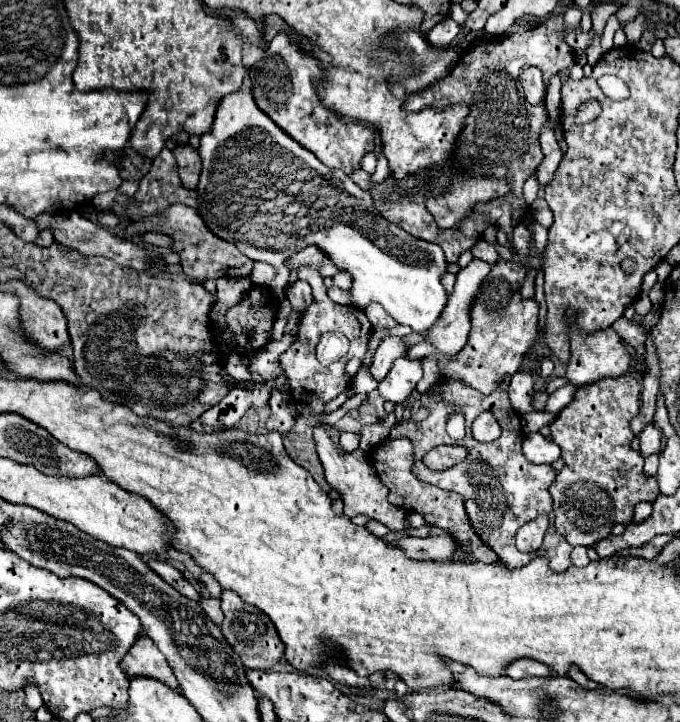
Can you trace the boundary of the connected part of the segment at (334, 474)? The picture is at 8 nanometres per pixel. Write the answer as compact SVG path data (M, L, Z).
M314 425L314 441L316 441L316 449L320 455L320 461L324 465L324 473L326 473L326 481L330 487L338 489L342 493L342 501L344 501L344 515L354 517L358 513L368 515L370 519L382 521L384 525L390 527L390 531L400 531L400 529L408 529L410 535L418 535L418 537L428 537L430 535L430 525L424 525L422 529L412 529L410 525L406 525L404 517L406 513L394 505L390 505L388 497L388 489L382 485L382 481L378 479L366 451L356 449L346 453L340 445L340 431L332 425Z

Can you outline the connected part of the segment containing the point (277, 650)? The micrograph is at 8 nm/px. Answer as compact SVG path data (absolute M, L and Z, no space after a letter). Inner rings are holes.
M222 591L220 601L222 601L222 611L224 611L224 621L220 625L222 635L238 653L238 657L242 657L242 663L246 663L248 669L264 669L264 671L272 669L272 665L284 655L284 643L274 623L270 621L270 617L262 613L260 609L256 609L254 605L244 603L240 595L234 591Z

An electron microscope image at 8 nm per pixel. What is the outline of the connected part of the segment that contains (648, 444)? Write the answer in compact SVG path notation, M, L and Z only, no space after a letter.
M650 423L650 425L646 425L646 429L642 429L642 431L640 431L638 439L640 439L640 453L642 453L644 457L660 451L662 433L660 433L652 423Z

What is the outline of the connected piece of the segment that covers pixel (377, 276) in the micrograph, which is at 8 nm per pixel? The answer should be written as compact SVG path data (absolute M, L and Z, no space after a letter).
M240 87L218 103L212 129L200 139L200 157L204 165L196 193L202 219L218 237L232 241L246 257L274 265L277 274L269 289L279 301L285 299L283 290L289 271L284 261L288 251L296 253L306 245L316 243L340 269L352 273L354 285L350 305L364 309L376 301L394 317L396 323L408 325L416 333L428 333L440 319L448 303L448 291L442 285L442 275L448 267L444 251L434 243L412 237L374 213L370 207L372 197L364 193L344 171L328 169L314 157L314 153L290 139L288 133L284 133L270 117L266 117L266 113L262 113L262 109L258 109L250 87Z

